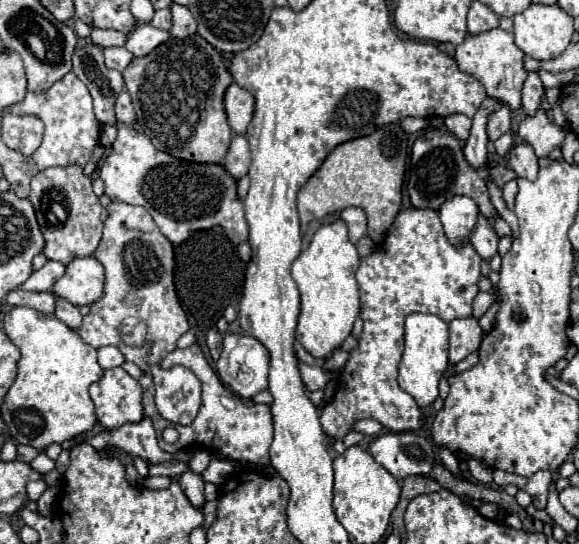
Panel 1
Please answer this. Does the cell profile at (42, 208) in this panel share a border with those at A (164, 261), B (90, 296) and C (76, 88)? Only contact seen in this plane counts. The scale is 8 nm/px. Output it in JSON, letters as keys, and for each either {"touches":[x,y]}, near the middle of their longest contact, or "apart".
{"A":{"touches":[102,231]},"B":{"touches":[78,256]},"C":{"touches":[63,166]}}

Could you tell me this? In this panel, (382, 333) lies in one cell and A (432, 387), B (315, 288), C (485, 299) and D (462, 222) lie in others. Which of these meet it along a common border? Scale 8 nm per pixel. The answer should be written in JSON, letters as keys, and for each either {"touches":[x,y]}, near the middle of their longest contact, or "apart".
{"A":{"touches":[402,353]},"B":{"touches":[358,286]},"C":{"touches":[472,303]},"D":{"touches":[446,235]}}

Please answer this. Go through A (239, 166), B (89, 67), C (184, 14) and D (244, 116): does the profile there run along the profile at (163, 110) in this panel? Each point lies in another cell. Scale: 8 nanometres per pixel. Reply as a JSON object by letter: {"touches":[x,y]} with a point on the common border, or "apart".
{"A":{"touches":[228,149]},"B":{"touches":[123,80]},"C":{"touches":[182,38]},"D":{"touches":[225,110]}}

